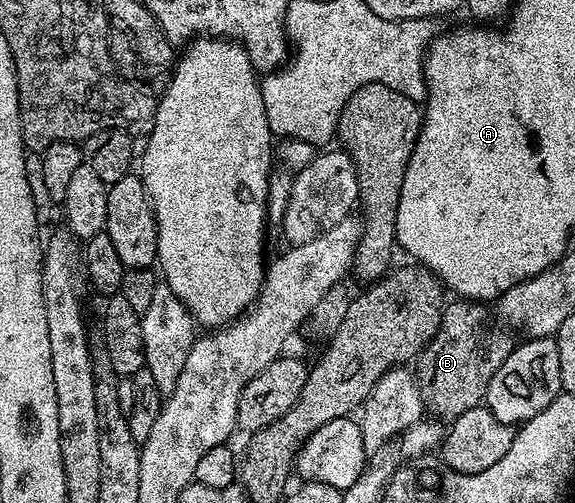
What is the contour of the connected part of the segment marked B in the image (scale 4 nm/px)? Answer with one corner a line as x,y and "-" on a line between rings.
470,299
451,300
444,304
437,335
433,335
417,358
426,412
443,423
455,421
465,411
484,404
493,375
502,370
517,344
506,328
496,324
486,304

